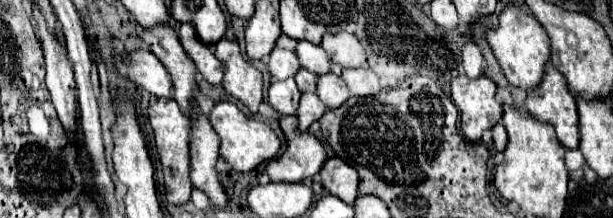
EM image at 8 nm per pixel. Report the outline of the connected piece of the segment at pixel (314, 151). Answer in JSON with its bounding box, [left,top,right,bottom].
[267,115,327,183]

